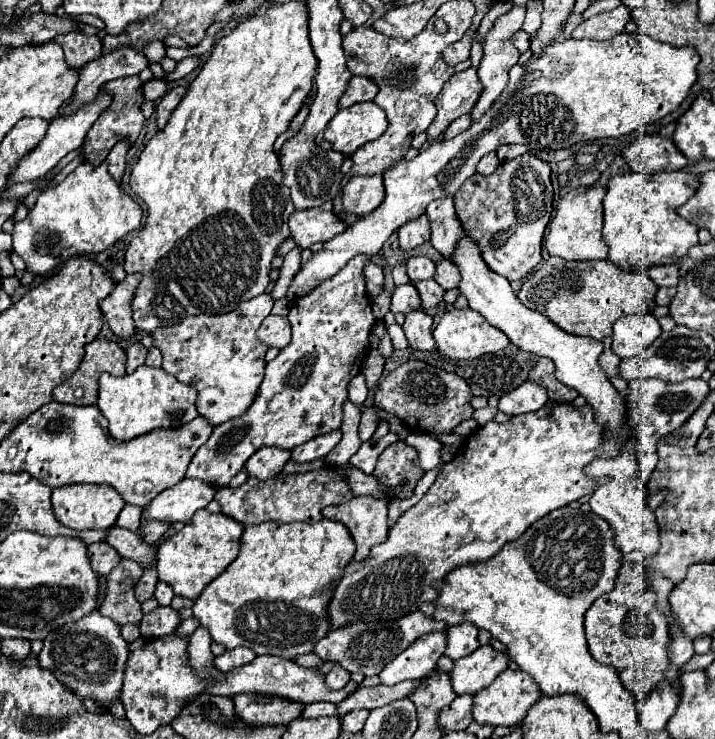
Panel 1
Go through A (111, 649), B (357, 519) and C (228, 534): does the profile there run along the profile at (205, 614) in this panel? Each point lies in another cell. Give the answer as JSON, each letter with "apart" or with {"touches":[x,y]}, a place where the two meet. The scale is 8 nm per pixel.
{"A":"apart","B":{"touches":[348,532]},"C":{"touches":[226,567]}}

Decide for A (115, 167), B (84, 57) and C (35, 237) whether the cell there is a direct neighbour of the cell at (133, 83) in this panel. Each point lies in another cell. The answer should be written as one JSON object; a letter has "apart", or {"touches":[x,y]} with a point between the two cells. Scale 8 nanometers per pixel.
{"A":{"touches":[116,143]},"B":"apart","C":{"touches":[93,164]}}

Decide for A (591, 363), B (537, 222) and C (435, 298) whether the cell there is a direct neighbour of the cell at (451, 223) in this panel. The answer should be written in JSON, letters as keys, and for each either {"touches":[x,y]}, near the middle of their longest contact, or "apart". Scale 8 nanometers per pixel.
{"A":{"touches":[457,246]},"B":{"touches":[457,216]},"C":"apart"}

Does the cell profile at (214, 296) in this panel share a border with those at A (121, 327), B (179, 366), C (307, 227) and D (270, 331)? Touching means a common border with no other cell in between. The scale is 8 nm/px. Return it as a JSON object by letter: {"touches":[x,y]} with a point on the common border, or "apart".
{"A":{"touches":[133,296]},"B":{"touches":[207,314]},"C":{"touches":[288,223]},"D":"apart"}

